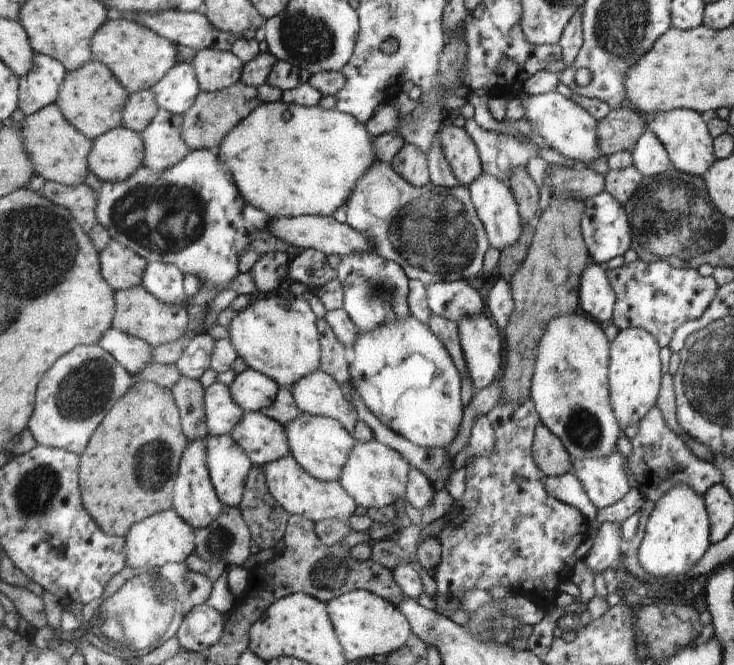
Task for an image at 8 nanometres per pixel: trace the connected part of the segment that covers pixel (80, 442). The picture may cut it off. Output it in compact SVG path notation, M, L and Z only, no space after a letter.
M99 344L76 345L70 353L60 357L58 362L54 362L52 368L42 376L38 384L38 392L35 392L34 412L31 414L28 430L37 444L64 448L64 450L82 454L96 426L102 422L102 418L108 414L114 402L120 401L132 389L132 386L134 386L134 376Z

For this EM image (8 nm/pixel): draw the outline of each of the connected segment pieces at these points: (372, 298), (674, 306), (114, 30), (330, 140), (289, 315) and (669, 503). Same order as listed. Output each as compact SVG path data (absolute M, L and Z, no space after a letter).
M374 250L342 257L336 278L342 283L343 309L354 324L359 326L360 334L385 327L395 319L407 319L411 316L411 281L406 271L399 263L385 259Z
M638 258L634 262L624 264L615 269L606 268L606 271L607 278L613 286L617 298L613 323L619 330L630 329L631 327L647 330L656 339L659 339L660 346L669 346L673 332L681 324L700 318L710 302L715 300L718 288L718 282L716 282L714 277L702 278L695 268L672 268L666 259L647 263Z
M126 18L105 22L94 34L91 42L94 60L109 66L119 82L133 93L149 89L158 84L176 62L176 48L163 35Z
M280 101L273 103L264 103L254 110L250 116L244 118L239 125L236 125L231 133L224 138L224 144L219 146L216 150L224 161L224 164L228 167L229 173L235 181L235 185L239 187L240 194L247 199L248 203L251 203L253 207L258 210L263 210L269 216L270 220L278 217L299 217L300 215L320 215L330 216L335 210L338 210L340 206L347 204L348 197L354 192L356 184L359 182L359 178L364 176L364 173L376 163L382 163L379 160L379 155L375 154L375 146L370 132L367 130L367 126L354 118L352 115L344 114L338 109L325 109L320 105L315 107L303 107L300 105L291 104Z
M294 296L291 300L270 297L249 304L238 311L227 327L229 339L239 351L248 367L260 371L268 378L275 379L280 388L292 388L298 381L320 370L322 364L322 344L319 342L318 319L312 312L307 300Z
M688 485L668 489L663 498L655 502L649 515L644 537L635 551L642 568L654 580L680 580L704 556L712 542L711 521L702 496Z

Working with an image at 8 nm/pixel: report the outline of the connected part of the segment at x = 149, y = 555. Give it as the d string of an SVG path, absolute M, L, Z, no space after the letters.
M173 508L162 513L156 513L143 521L138 521L131 526L127 538L128 566L138 568L150 566L160 568L162 564L184 563L194 552L195 532L192 532L190 524Z

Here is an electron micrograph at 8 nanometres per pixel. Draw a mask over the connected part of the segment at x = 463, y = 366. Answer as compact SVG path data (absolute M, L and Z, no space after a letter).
M432 313L429 318L428 325L432 332L444 342L448 352L451 354L455 365L460 371L463 371L463 377L467 376L467 364L465 363L465 356L460 344L459 332L457 324L454 321L445 319Z

